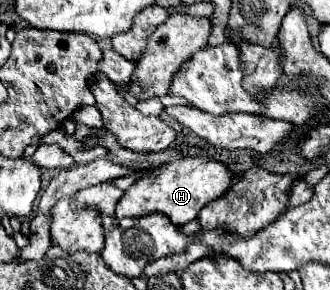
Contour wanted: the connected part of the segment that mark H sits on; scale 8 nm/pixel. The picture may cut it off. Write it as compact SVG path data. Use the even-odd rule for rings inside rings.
M196 156L196 158L180 158L170 164L164 164L160 168L154 168L150 176L142 176L138 182L134 182L122 196L122 200L116 206L118 218L142 218L148 214L164 214L168 216L176 226L184 226L186 222L198 218L198 212L212 200L224 196L232 186L232 172L218 160Z

